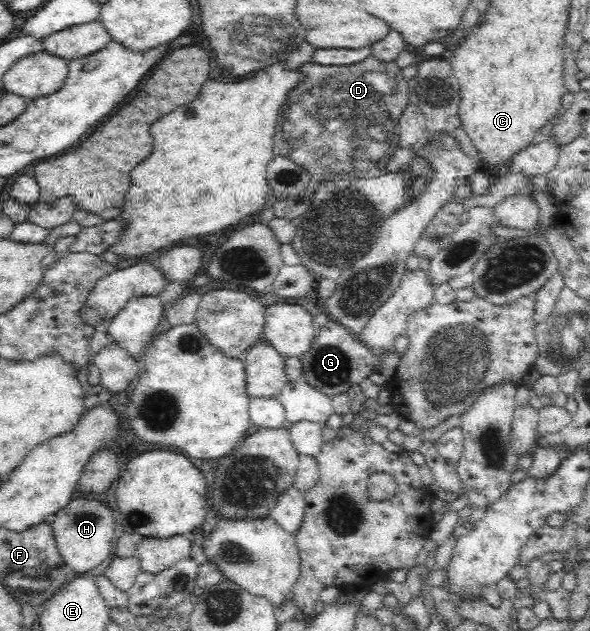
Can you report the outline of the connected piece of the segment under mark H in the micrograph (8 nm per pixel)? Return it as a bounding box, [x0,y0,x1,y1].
[49,499,119,574]

